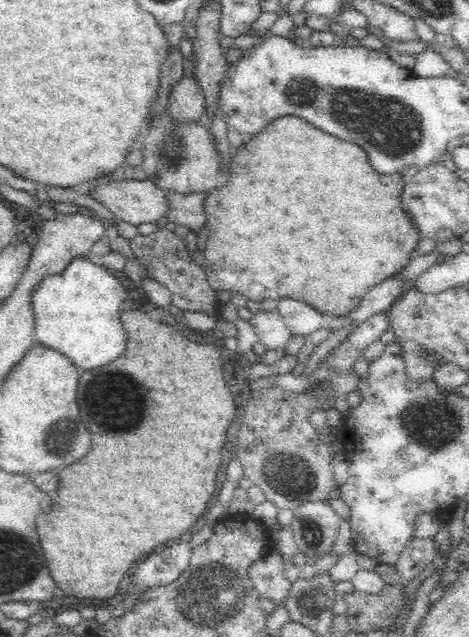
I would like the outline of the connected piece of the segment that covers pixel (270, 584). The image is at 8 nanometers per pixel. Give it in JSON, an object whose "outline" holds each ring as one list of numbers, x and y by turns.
{"outline":[[274,549,250,567,249,577,261,599,271,599,278,605,286,603,292,587,284,573,281,555]]}

